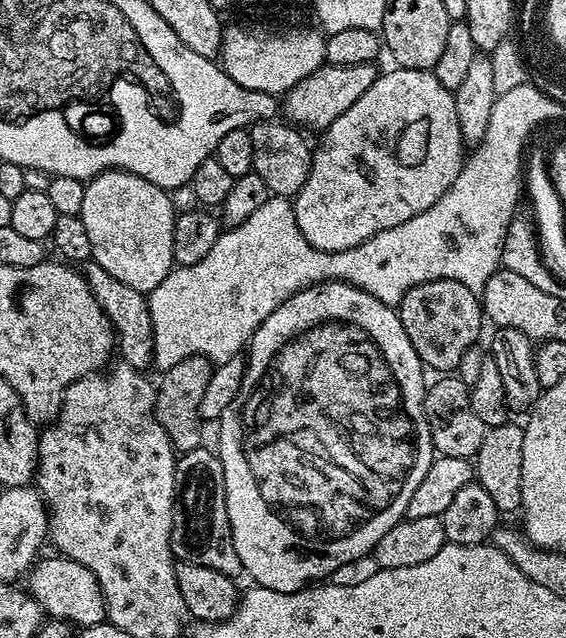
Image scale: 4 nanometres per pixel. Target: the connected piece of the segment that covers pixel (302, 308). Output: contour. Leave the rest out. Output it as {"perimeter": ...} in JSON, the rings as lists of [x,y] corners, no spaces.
{"perimeter":[[[323,281],[317,283],[314,287],[297,291],[292,297],[288,297],[288,301],[284,301],[284,305],[280,305],[280,309],[268,313],[265,321],[254,330],[254,336],[252,336],[249,341],[248,354],[245,356],[245,360],[246,375],[242,379],[242,388],[236,393],[232,405],[228,405],[228,409],[216,423],[216,427],[218,427],[218,447],[216,446],[216,454],[224,469],[226,512],[228,513],[228,521],[232,529],[232,541],[236,545],[236,553],[240,553],[243,572],[245,572],[247,576],[250,574],[251,577],[254,578],[251,580],[259,587],[276,589],[280,593],[292,593],[293,591],[301,591],[303,587],[317,584],[319,581],[329,580],[330,575],[336,573],[336,569],[340,569],[340,565],[344,565],[348,561],[356,561],[356,557],[364,557],[365,555],[371,554],[376,545],[376,541],[380,541],[380,537],[384,537],[384,533],[388,533],[388,529],[392,529],[392,525],[399,523],[405,516],[408,501],[412,501],[412,493],[416,493],[416,485],[420,485],[420,481],[424,481],[424,473],[428,473],[428,465],[436,458],[436,452],[430,443],[430,434],[428,433],[426,414],[424,413],[428,379],[422,376],[424,365],[420,361],[416,349],[412,349],[412,341],[408,341],[408,333],[404,333],[404,325],[400,325],[400,317],[398,316],[397,310],[388,305],[384,305],[384,301],[372,297],[372,293],[364,293],[359,287],[353,287],[350,283],[339,283],[337,281]]]}

